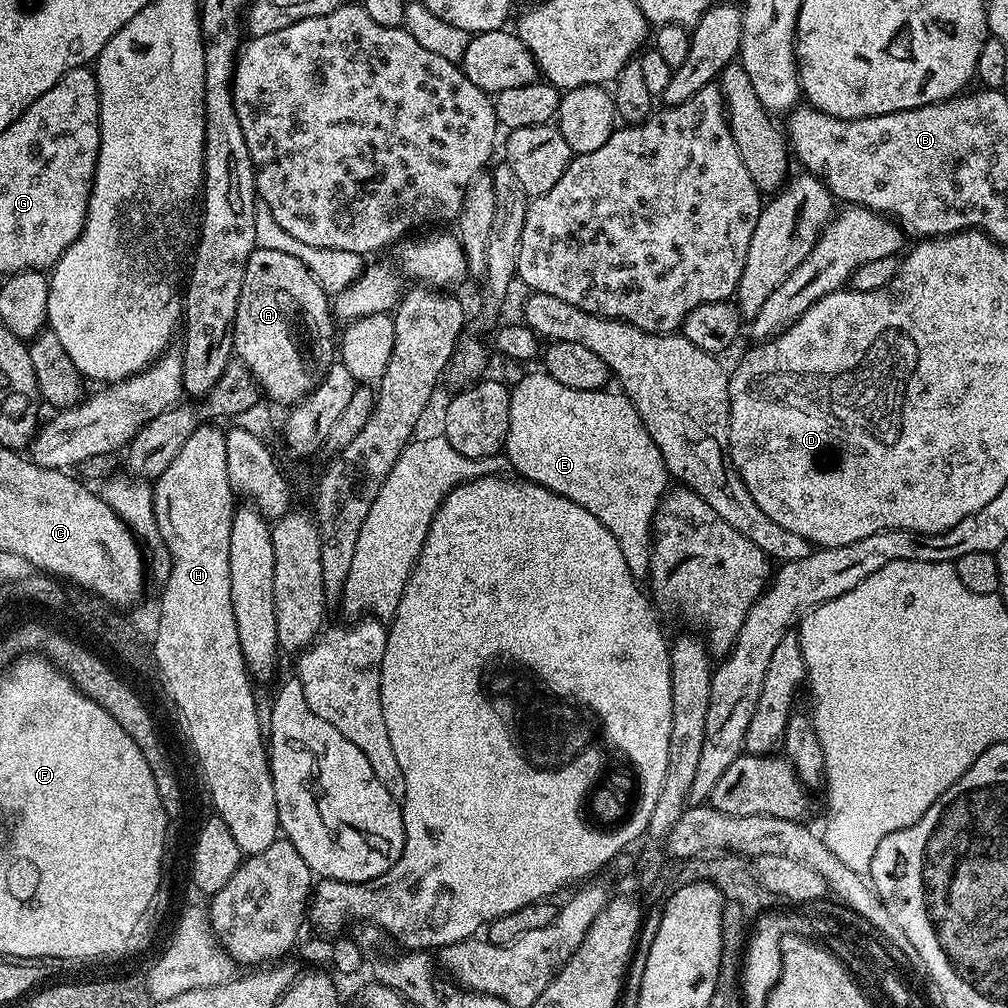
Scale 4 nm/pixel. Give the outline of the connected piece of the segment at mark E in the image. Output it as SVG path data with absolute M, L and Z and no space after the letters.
M544 370L532 372L522 377L516 384L511 387L510 394L510 426L507 427L507 442L509 465L512 470L516 470L521 477L527 480L534 481L536 484L542 485L551 492L558 493L559 496L570 498L571 501L577 502L583 509L589 510L590 514L594 514L596 518L614 536L618 541L618 546L621 546L622 556L626 561L626 566L629 567L633 577L637 580L643 579L648 573L649 554L651 552L651 533L652 520L656 513L656 508L667 492L670 477L665 466L664 459L661 456L661 451L654 444L654 440L650 438L649 431L646 430L645 424L638 417L638 412L634 408L630 400L624 393L614 391L608 392L607 389L594 391L576 390L568 388L564 384L560 384L554 380Z

